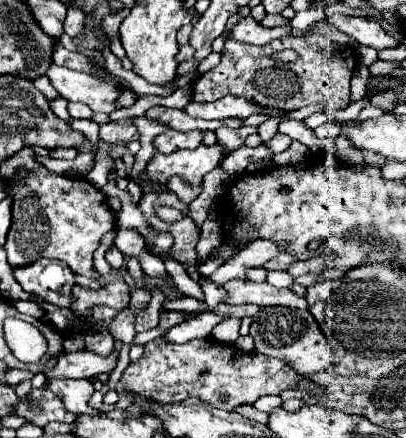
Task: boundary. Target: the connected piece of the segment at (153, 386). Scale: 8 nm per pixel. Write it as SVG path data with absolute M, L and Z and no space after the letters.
M211 337L191 339L191 341L183 343L183 345L167 343L163 339L153 339L151 343L145 345L143 357L139 361L135 361L135 363L129 363L129 367L123 371L123 375L121 375L119 383L117 383L117 393L121 393L123 389L129 389L129 391L133 391L137 395L153 397L159 403L179 403L179 401L183 401L187 397L197 397L201 401L211 403L213 407L231 411L237 405L253 403L261 395L279 395L285 389L295 389L295 383L299 379L301 379L301 375L297 375L283 361L263 357L259 353L245 353L239 347L231 345L231 343L219 343L219 341L213 341Z

